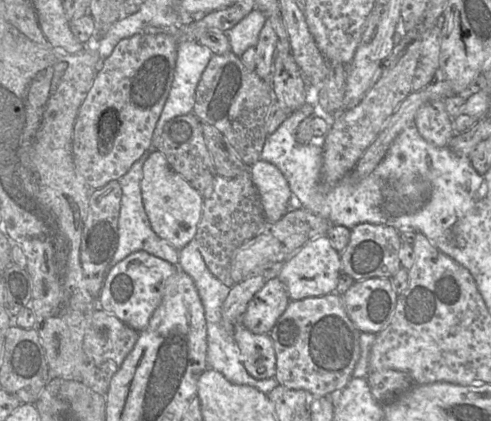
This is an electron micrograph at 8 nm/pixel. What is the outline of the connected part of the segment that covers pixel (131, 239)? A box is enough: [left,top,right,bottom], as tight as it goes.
[108,145,179,268]

